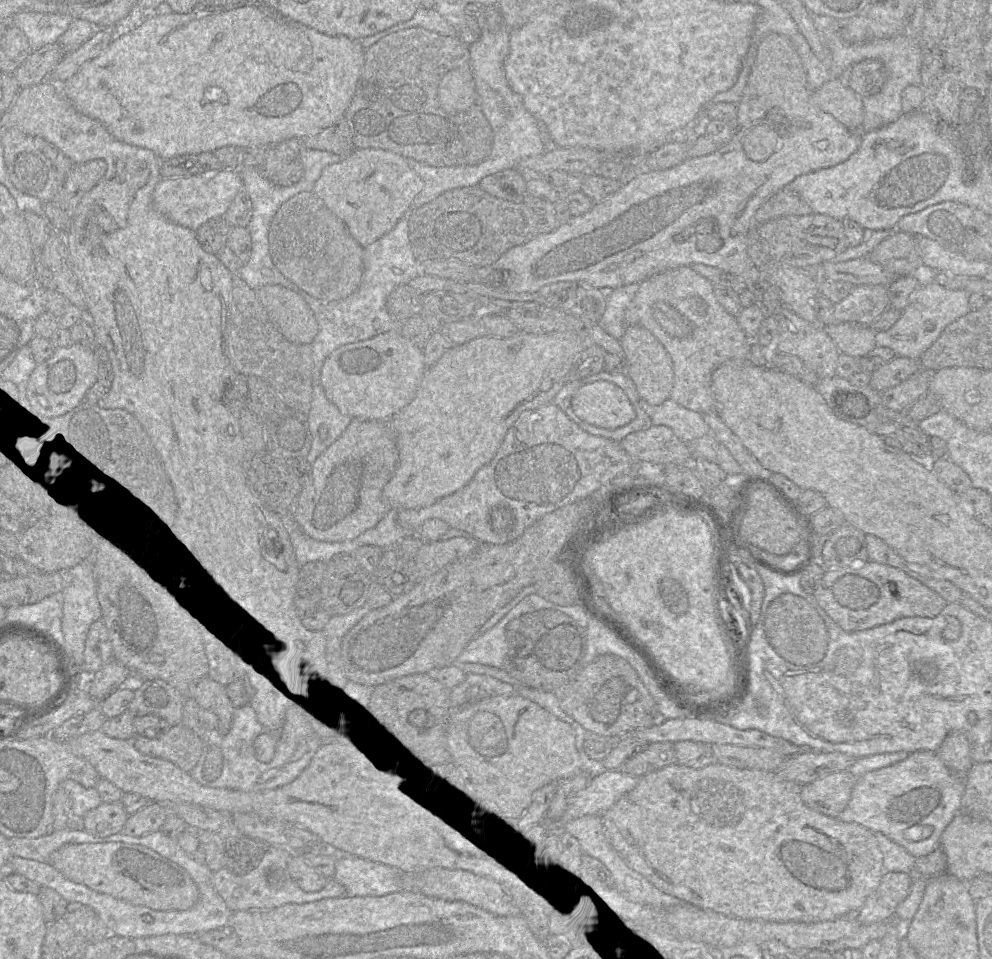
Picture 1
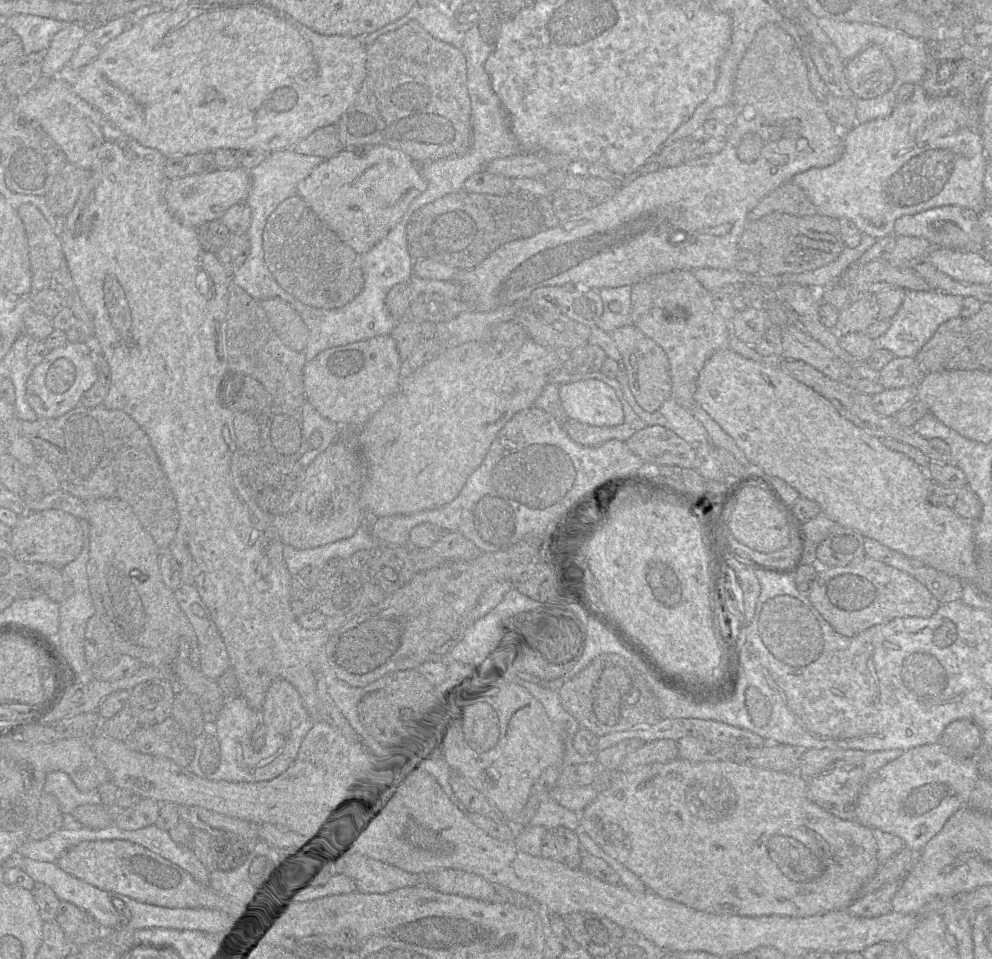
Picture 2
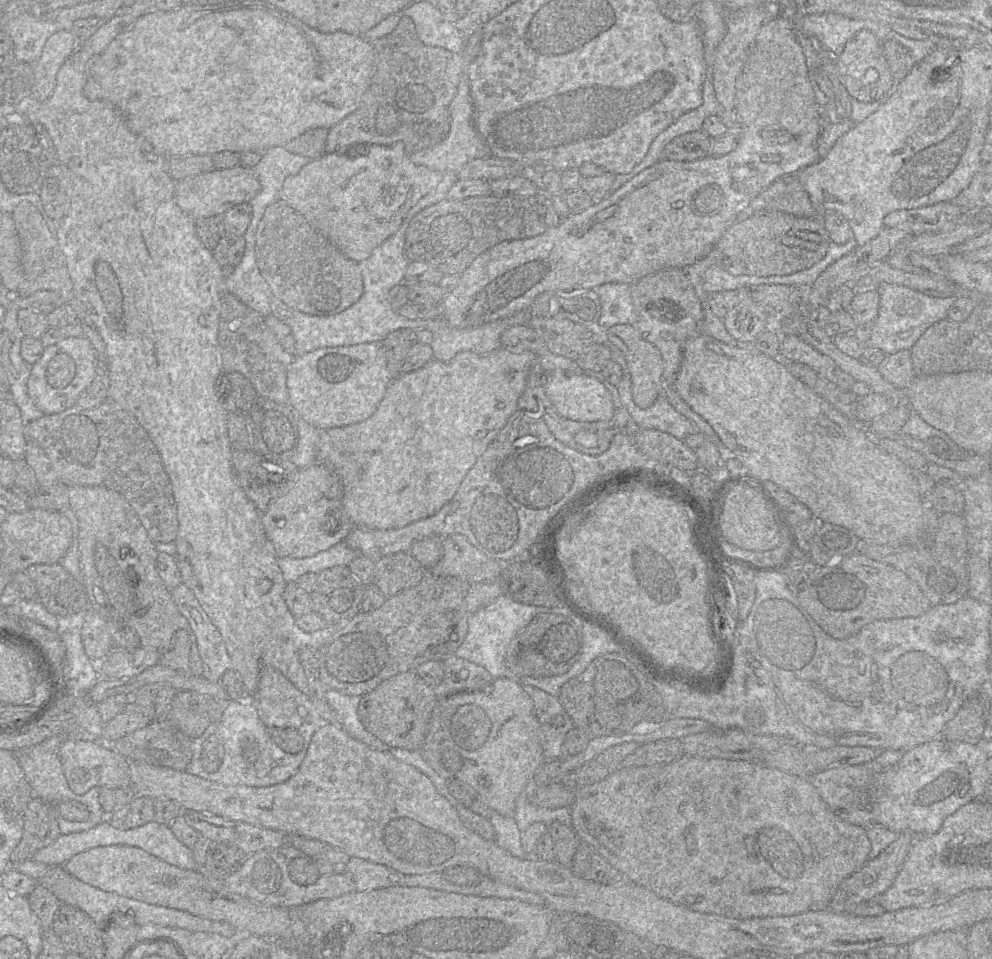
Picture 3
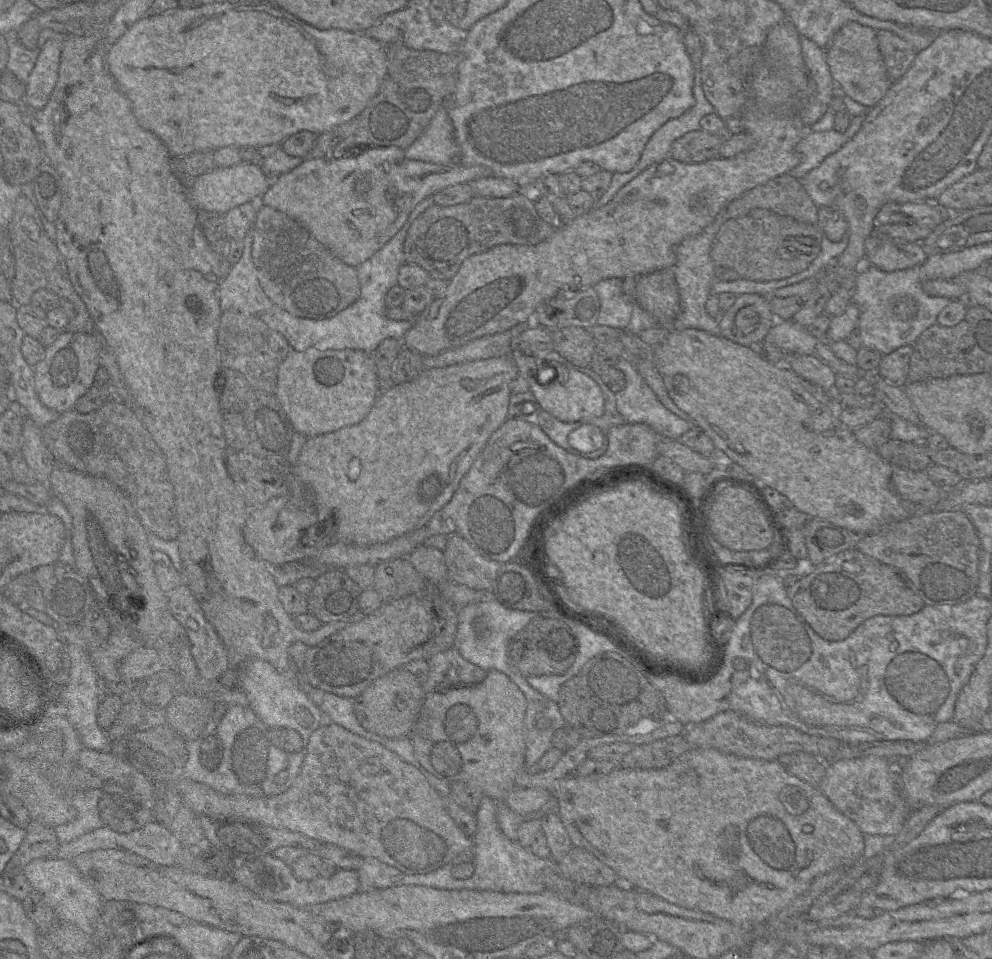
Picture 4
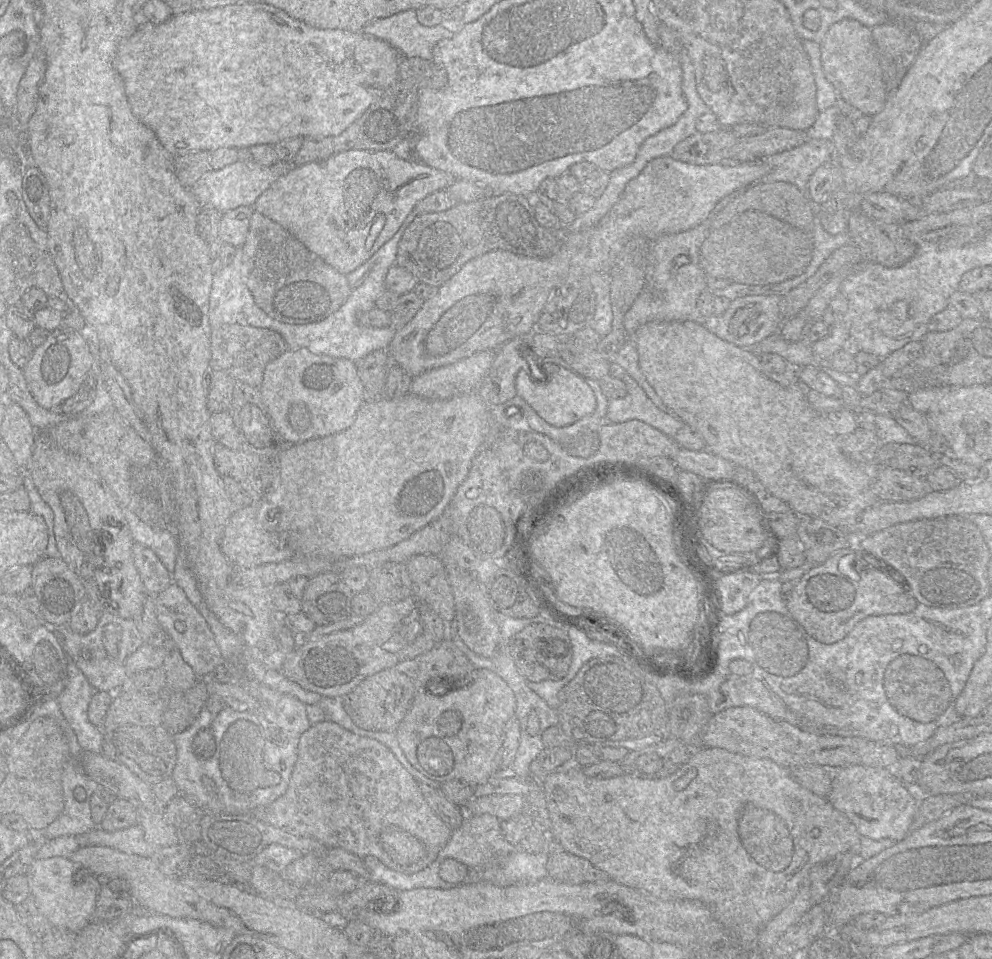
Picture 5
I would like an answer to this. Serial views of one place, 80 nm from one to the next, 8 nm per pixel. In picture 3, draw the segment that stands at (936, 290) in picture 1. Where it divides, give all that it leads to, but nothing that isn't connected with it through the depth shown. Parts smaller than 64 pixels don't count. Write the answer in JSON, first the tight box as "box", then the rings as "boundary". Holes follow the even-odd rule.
{"box":[866,283,957,355],"boundary":[[[882,283],[876,289],[879,294],[879,309],[872,322],[871,335],[866,343],[870,348],[877,348],[886,355],[900,350],[911,350],[920,336],[934,323],[947,319],[948,311],[957,297],[938,298],[906,286]]]}

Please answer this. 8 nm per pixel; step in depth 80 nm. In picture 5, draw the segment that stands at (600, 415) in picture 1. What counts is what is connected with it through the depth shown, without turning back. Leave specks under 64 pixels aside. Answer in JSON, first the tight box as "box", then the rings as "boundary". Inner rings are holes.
{"box":[515,363,596,427],"boundary":[[[537,363],[533,371],[521,369],[515,378],[516,395],[525,400],[546,422],[561,427],[590,415],[596,408],[596,398],[584,378],[570,368],[553,363]],[[539,369],[545,373],[542,377]]]}

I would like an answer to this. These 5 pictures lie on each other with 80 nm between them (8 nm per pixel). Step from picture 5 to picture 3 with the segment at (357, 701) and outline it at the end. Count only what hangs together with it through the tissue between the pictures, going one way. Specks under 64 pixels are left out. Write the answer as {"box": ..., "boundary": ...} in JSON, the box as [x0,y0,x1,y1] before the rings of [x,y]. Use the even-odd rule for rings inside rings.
{"box":[358,671,438,750],"boundary":[[[406,671],[382,681],[362,696],[358,715],[365,729],[391,747],[420,750],[438,696],[416,672]]]}

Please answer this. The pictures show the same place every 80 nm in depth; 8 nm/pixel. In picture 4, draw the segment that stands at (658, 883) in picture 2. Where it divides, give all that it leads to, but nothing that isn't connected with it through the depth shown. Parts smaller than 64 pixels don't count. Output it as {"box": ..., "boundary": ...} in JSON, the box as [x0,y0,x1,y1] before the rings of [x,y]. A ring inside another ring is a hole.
{"box":[553,747,865,930],"boundary":[[[690,747],[689,750],[672,761],[669,765],[658,769],[623,769],[622,767],[618,767],[611,773],[605,775],[578,777],[571,774],[557,782],[554,782],[553,798],[555,798],[558,804],[557,815],[562,821],[573,846],[583,848],[592,853],[601,862],[613,869],[620,880],[628,882],[635,889],[649,892],[670,903],[689,909],[707,912],[716,917],[727,920],[740,930],[749,930],[750,928],[754,928],[755,925],[768,921],[778,912],[786,908],[797,897],[803,895],[817,877],[840,867],[848,867],[859,861],[863,857],[865,848],[864,835],[858,826],[851,819],[838,811],[818,787],[814,787],[800,778],[788,773],[785,767],[778,760],[761,760],[756,758],[740,757],[724,753],[715,748]]]}

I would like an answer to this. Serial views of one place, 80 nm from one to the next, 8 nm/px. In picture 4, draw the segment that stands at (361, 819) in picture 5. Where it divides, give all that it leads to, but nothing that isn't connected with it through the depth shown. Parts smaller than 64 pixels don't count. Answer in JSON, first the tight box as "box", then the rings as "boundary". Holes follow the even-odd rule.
{"box":[167,724,473,874],"boundary":[[[328,724],[328,725],[323,725],[321,726],[319,729],[317,729],[316,731],[314,731],[309,739],[308,742],[308,746],[307,746],[307,754],[304,758],[304,761],[302,763],[301,769],[300,769],[300,773],[297,776],[296,780],[294,781],[294,783],[291,785],[291,787],[285,791],[282,794],[276,795],[276,796],[269,796],[269,797],[254,797],[254,796],[248,796],[248,795],[241,795],[241,794],[225,794],[222,793],[220,791],[215,790],[214,788],[200,783],[200,782],[195,782],[186,778],[179,778],[176,779],[173,782],[167,782],[167,783],[172,783],[172,785],[177,789],[177,791],[179,792],[179,794],[181,795],[182,798],[182,805],[185,805],[186,807],[188,807],[190,810],[192,810],[193,812],[195,812],[198,815],[208,815],[208,816],[225,816],[225,817],[242,817],[242,818],[246,818],[248,820],[252,820],[254,822],[259,822],[261,824],[273,827],[273,828],[277,828],[277,829],[286,829],[292,832],[297,832],[300,833],[306,837],[315,839],[323,844],[331,844],[331,845],[336,845],[338,847],[344,848],[346,850],[352,851],[355,854],[361,856],[362,858],[367,858],[367,857],[373,857],[378,859],[379,861],[389,865],[389,866],[393,866],[397,869],[399,869],[400,871],[402,871],[405,874],[426,874],[432,871],[435,871],[437,869],[439,869],[440,867],[444,866],[445,864],[448,863],[452,863],[452,861],[461,853],[466,852],[466,851],[472,851],[473,849],[473,838],[471,836],[466,835],[453,821],[453,819],[450,817],[450,815],[448,814],[448,812],[445,809],[443,800],[442,800],[442,796],[429,784],[429,782],[427,781],[427,779],[421,774],[421,772],[415,768],[414,766],[412,766],[411,764],[405,762],[402,758],[400,758],[398,755],[396,755],[395,753],[391,752],[390,750],[386,749],[383,745],[381,745],[378,742],[374,742],[371,740],[367,740],[365,738],[363,738],[362,736],[359,736],[355,733],[350,732],[349,730],[345,729],[344,727],[340,726],[339,724]]]}

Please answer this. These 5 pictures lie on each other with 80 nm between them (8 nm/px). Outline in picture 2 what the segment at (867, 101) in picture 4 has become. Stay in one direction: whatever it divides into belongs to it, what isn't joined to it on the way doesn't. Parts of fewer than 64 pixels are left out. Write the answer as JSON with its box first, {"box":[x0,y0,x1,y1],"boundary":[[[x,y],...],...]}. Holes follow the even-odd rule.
{"box":[845,45,895,99],"boundary":[[[869,45],[845,62],[848,85],[856,98],[872,99],[884,94],[894,83],[895,71],[882,49]]]}

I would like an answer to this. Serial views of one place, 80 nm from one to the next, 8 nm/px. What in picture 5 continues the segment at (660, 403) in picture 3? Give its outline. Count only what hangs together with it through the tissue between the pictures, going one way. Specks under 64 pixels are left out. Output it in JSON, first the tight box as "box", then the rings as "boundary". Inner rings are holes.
{"box":[607,362,685,438],"boundary":[[[611,362],[610,375],[622,380],[627,387],[625,397],[608,399],[607,418],[610,423],[640,420],[674,438],[685,424],[679,417],[658,408],[638,383],[614,362]]]}

